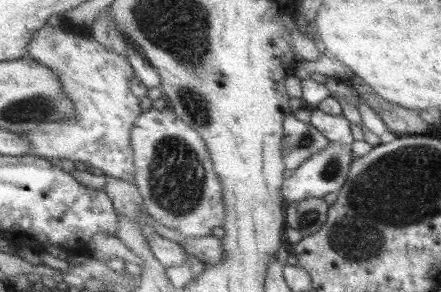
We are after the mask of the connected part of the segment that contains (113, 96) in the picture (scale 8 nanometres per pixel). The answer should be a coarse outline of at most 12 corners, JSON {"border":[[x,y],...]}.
{"border":[[47,23],[26,56],[74,117],[25,133],[32,154],[135,184],[144,112],[128,58]]}

